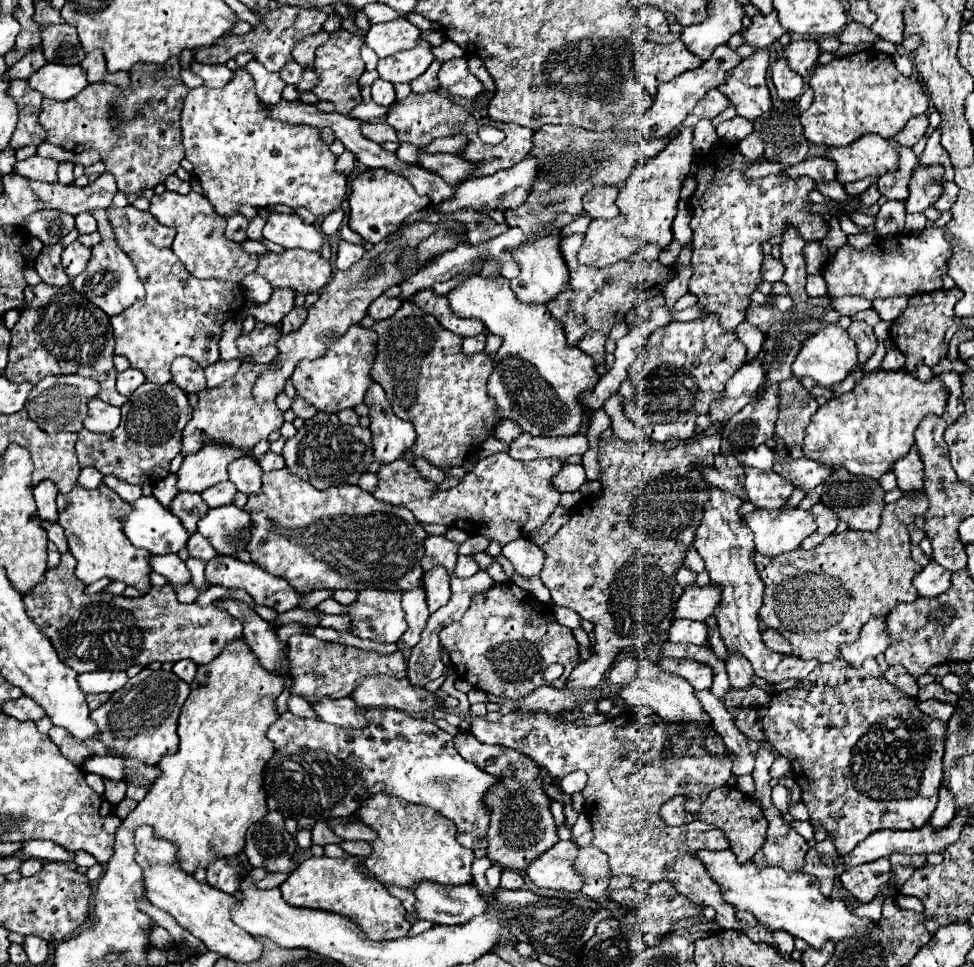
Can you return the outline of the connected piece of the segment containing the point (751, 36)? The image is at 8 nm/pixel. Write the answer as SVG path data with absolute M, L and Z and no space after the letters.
M756 12L752 16L752 24L742 30L746 44L756 48L766 48L768 44L776 42L782 34L786 34L786 28L782 28L782 24L778 22L776 12L770 12L770 14Z

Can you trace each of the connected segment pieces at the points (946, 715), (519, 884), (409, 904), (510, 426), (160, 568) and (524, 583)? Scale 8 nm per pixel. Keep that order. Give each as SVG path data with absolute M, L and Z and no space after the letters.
M926 700L926 702L918 702L918 708L924 712L924 714L928 714L928 716L932 716L932 718L938 718L938 720L942 720L942 722L946 722L946 720L950 720L950 716L954 714L954 704L950 704L950 702L942 702L942 700Z
M502 870L500 886L506 890L520 890L520 888L524 888L524 878L516 870Z
M392 884L385 887L390 892L390 894L395 896L402 902L402 905L406 910L406 920L408 920L410 924L418 922L418 916L414 914L414 910L416 910L416 896L414 896L414 894L410 890L400 888Z
M504 420L500 426L498 426L498 436L502 442L512 442L514 438L518 438L522 434L522 428L514 422L514 420Z
M150 554L148 558L150 566L154 572L166 576L170 584L188 584L190 582L190 572L186 570L186 564L178 558L178 554Z
M516 574L516 576L514 576L514 584L518 584L520 588L530 590L540 602L550 604L550 592L544 588L544 584L542 584L540 580L522 580L522 578Z

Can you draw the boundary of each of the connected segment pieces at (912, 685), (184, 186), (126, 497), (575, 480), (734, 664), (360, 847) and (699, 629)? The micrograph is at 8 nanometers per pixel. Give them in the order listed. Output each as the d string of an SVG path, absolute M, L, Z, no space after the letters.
M894 666L894 670L896 670L896 678L898 678L898 680L894 680L892 684L900 686L902 692L910 694L910 698L916 698L916 692L918 692L918 684L916 684L916 680L914 680L906 670L902 670L902 666Z
M176 174L168 176L166 182L164 182L164 186L166 186L166 190L170 190L170 192L178 192L178 194L186 194L186 192L190 192L190 184L184 182L184 180L180 180Z
M104 476L104 484L108 488L112 488L124 502L134 502L138 500L138 496L142 496L142 488L140 486L132 486L116 476Z
M566 464L558 472L558 476L554 476L554 484L556 484L556 488L560 488L560 492L574 492L586 482L588 480L586 480L584 468L576 466L576 464Z
M728 654L726 672L728 672L732 688L748 690L754 686L754 670L750 668L750 662L742 658L740 654Z
M342 842L340 846L344 852L352 854L352 856L368 858L372 854L372 844L368 844L368 842Z
M674 620L668 630L670 642L692 642L702 646L706 640L706 624L694 620Z

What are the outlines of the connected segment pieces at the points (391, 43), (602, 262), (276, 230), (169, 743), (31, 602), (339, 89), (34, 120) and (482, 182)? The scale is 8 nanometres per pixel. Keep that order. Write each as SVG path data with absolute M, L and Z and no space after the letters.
M404 18L370 24L370 30L366 34L366 46L372 48L380 58L412 48L414 40L418 40L418 28Z
M622 214L612 220L594 218L586 230L584 246L578 252L580 262L590 266L608 266L636 254L642 248L642 242L618 234L616 228L622 222L624 222Z
M270 214L262 230L264 238L282 248L302 248L322 252L326 236L314 224L306 224L298 214Z
M142 668L134 678L126 682L126 686L114 692L108 702L92 710L90 718L96 722L98 734L94 734L92 738L79 740L64 728L53 726L48 735L59 747L60 752L77 766L90 756L104 756L104 754L128 756L148 766L156 766L162 756L174 754L178 750L176 722L180 708L188 698L188 692L190 692L188 684L182 682L174 672L166 670L154 672L150 668Z
M64 552L58 568L44 572L44 582L36 584L30 592L24 594L24 604L28 616L42 628L42 632L50 638L56 648L60 660L68 664L78 674L94 672L94 670L128 670L130 666L148 666L150 662L178 662L182 658L194 660L196 664L210 664L222 650L242 638L242 624L232 618L226 610L222 610L216 602L208 606L200 606L196 602L182 604L178 608L172 606L146 606L136 610L124 608L124 596L112 596L108 592L86 594L86 586L74 576L76 558L72 552Z
M340 28L338 32L330 34L330 40L326 44L322 44L316 50L316 72L320 76L318 86L314 88L314 94L322 100L328 100L336 106L336 112L350 112L354 106L358 106L362 102L360 98L360 86L358 86L358 78L364 74L364 62L360 58L360 48L364 46L364 38L354 36L350 32L346 32L344 28Z
M12 80L8 88L8 96L12 96L18 104L18 124L10 140L10 148L20 148L28 144L38 146L40 142L44 142L46 132L38 124L38 112L44 96L32 90L28 86L28 80Z
M530 156L530 158L524 158L522 162L514 164L512 168L506 168L506 170L498 170L496 174L492 176L482 176L482 178L472 178L472 180L466 180L458 186L458 192L446 200L446 204L442 204L440 212L454 212L454 210L460 210L460 208L474 208L474 210L480 210L480 212L486 212L490 214L492 210L508 210L508 208L518 208L520 204L526 202L530 190L532 190L532 184L538 176L538 158L536 156Z

